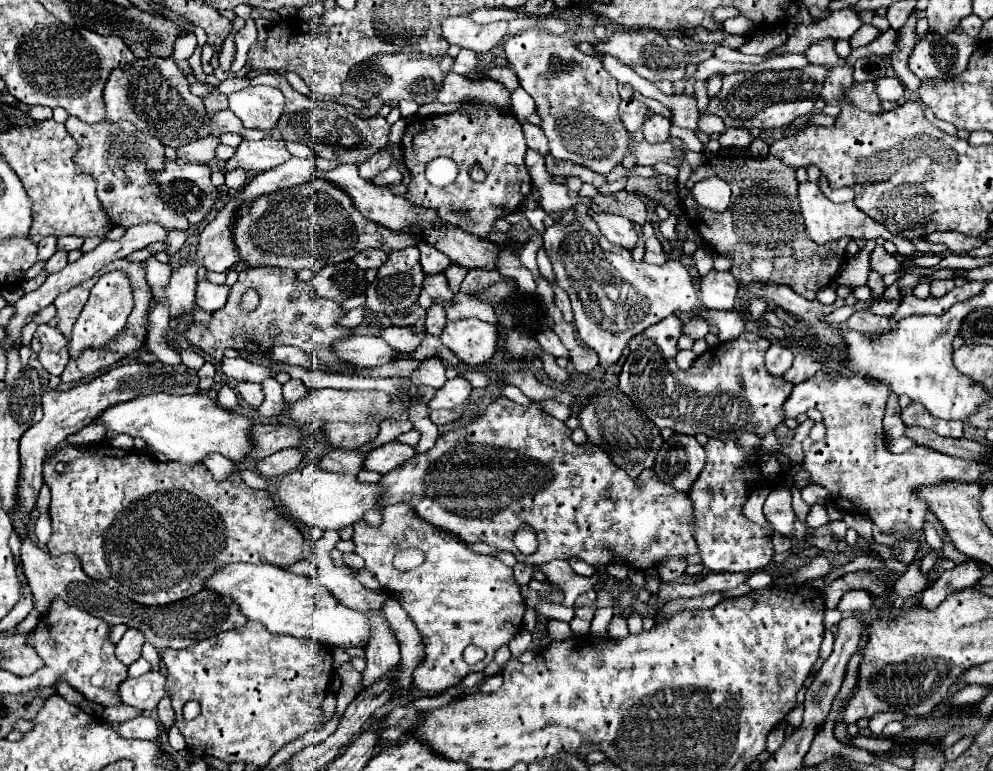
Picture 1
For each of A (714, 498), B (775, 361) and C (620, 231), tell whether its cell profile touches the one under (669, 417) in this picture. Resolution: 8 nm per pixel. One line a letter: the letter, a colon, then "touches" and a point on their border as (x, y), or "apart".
A: touches (723, 439)
B: touches (764, 365)
C: apart

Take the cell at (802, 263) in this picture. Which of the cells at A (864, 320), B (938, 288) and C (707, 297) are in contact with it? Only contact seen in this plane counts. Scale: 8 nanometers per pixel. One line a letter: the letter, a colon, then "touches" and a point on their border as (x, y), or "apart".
A: apart
B: apart
C: touches (734, 277)

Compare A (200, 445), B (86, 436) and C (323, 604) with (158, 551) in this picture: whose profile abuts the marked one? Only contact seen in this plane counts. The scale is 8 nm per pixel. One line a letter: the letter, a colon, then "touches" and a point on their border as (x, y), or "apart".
A: touches (184, 463)
B: touches (84, 445)
C: touches (239, 561)

